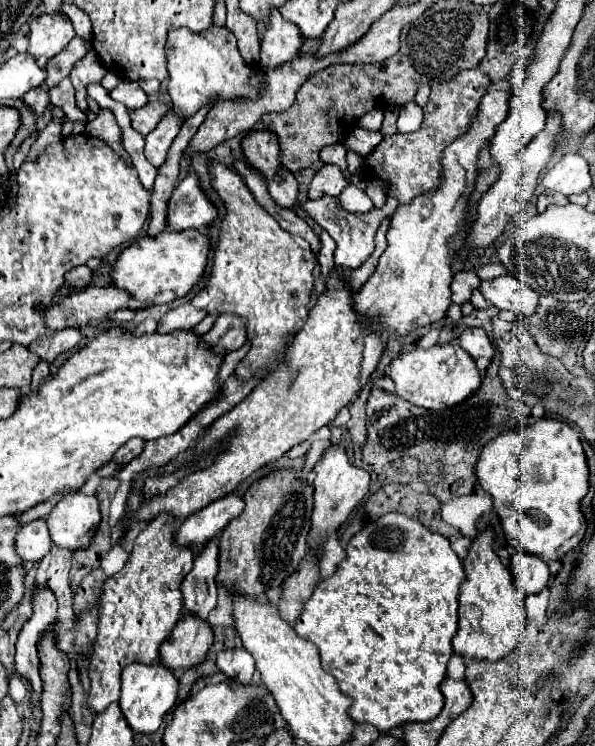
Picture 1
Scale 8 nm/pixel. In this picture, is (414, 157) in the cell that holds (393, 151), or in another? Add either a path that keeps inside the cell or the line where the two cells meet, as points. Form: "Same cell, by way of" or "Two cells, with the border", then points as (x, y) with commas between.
Same cell, by way of (391, 160)

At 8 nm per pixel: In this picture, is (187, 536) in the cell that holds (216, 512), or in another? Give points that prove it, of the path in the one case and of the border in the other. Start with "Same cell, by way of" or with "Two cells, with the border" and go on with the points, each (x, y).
Same cell, by way of (210, 510), (198, 531)

